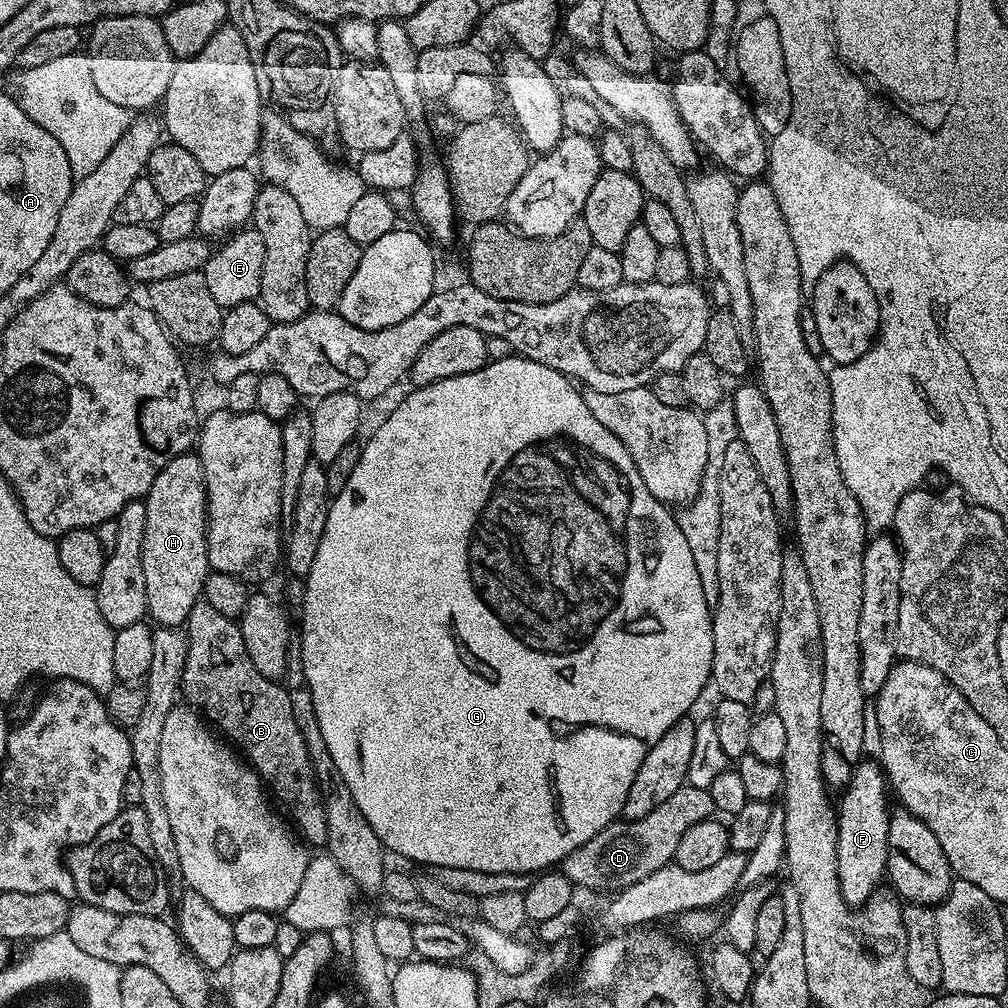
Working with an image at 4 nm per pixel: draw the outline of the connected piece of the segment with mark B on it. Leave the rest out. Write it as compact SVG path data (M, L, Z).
M202 598L194 610L190 610L186 637L188 653L182 692L184 696L188 695L187 703L193 709L202 710L203 715L243 753L267 791L284 803L283 811L290 820L292 815L291 823L295 831L309 845L327 845L326 810L322 806L322 794L314 778L314 766L308 756L306 742L298 722L294 722L294 710L290 710L285 685L258 674L254 662L250 662L250 654L246 654L246 642L242 642L239 623L226 618L226 614L218 614L218 610L214 610L214 606Z

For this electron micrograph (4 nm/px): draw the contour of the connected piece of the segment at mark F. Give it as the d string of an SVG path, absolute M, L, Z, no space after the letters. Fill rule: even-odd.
M861 759L850 778L850 782L844 785L842 789L844 798L840 802L840 808L838 804L836 812L836 873L838 874L840 893L845 904L849 906L863 906L869 900L873 892L881 887L888 866L888 817L890 810L886 808L886 804L888 796L890 800L890 788L886 783L883 768L875 759L868 759Z

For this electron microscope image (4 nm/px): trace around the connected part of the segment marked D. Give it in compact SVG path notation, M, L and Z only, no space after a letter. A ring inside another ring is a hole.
M685 783L683 788L674 790L674 794L670 794L662 806L650 810L646 818L620 818L607 824L601 832L594 834L594 838L590 838L590 842L567 856L562 862L563 874L577 889L593 888L596 892L615 894L621 888L634 886L634 882L654 874L654 870L669 863L678 850L678 838L682 838L690 826L709 819L713 812L708 790Z

